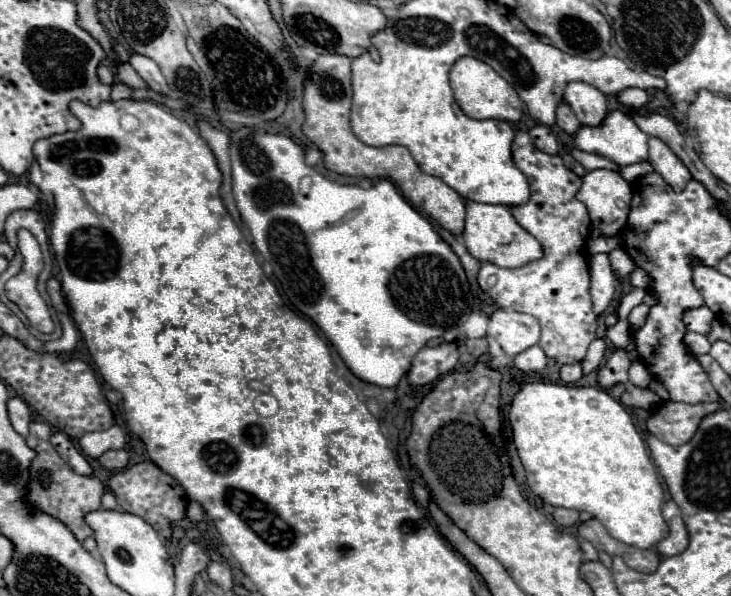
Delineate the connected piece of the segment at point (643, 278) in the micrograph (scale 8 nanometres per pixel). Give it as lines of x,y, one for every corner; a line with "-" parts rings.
635,269
633,273
631,273
631,285
633,287
639,287
639,289
645,289
645,291
649,291
651,289
651,277
643,271
643,269

